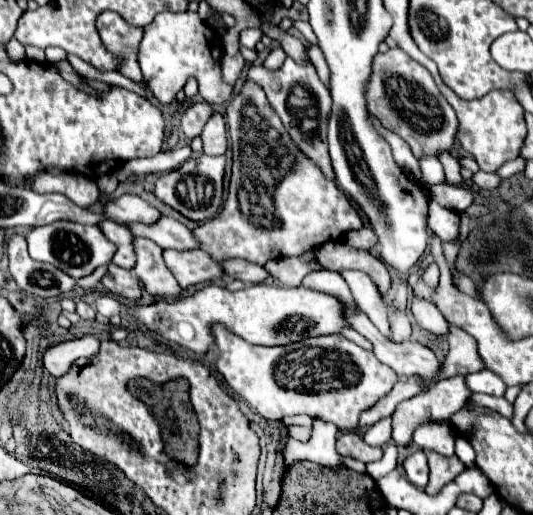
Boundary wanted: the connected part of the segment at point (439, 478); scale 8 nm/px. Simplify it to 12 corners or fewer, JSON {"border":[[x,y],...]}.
{"border":[[425,450],[429,458],[427,494],[435,494],[443,484],[459,476],[465,466],[453,456],[439,456]]}

